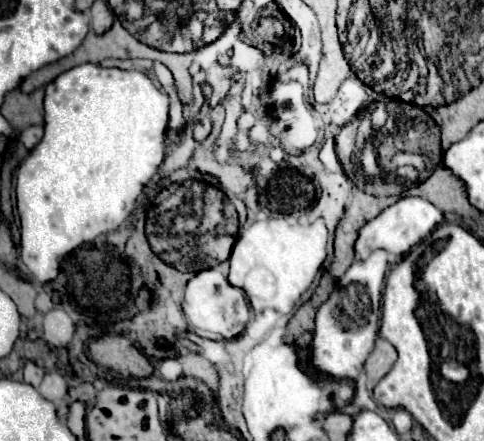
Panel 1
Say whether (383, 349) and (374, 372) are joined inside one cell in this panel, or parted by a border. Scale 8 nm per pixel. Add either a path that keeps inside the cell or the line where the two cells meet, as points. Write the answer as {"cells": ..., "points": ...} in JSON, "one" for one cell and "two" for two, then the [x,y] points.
{"cells":"one","points":[[380,361]]}

